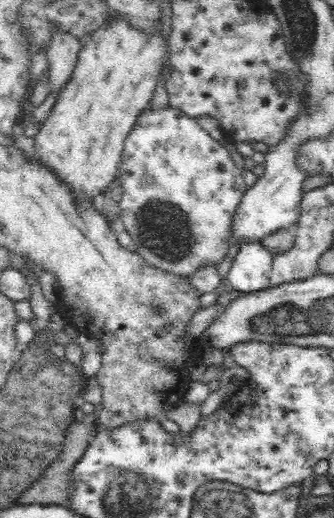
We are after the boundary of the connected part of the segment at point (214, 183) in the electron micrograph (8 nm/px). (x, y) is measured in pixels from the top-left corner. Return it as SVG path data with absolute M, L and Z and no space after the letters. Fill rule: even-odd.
M173 107L158 111L149 111L149 109L145 109L141 113L137 124L133 127L132 133L127 137L123 162L119 167L122 173L124 188L123 198L120 202L120 218L122 218L122 222L124 222L124 229L128 231L128 234L132 237L137 246L137 253L141 254L147 263L159 269L184 277L193 274L195 270L198 270L198 267L204 266L206 263L217 263L217 265L219 265L225 259L225 236L229 234L229 224L231 224L233 212L235 212L235 208L237 208L244 192L249 186L245 184L241 176L242 171L239 170L231 160L229 151L207 131L201 129L192 116L188 116Z

